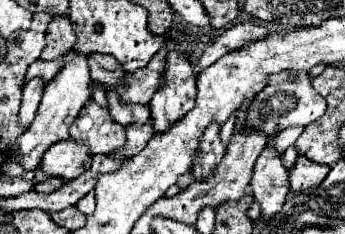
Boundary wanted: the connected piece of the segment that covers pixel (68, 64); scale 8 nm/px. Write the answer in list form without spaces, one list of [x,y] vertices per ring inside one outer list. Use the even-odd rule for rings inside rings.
[[[70,51],[68,55],[64,55],[64,67],[60,69],[60,73],[56,73],[56,77],[52,81],[46,83],[42,103],[36,111],[36,119],[32,121],[28,131],[18,137],[18,145],[20,145],[20,153],[22,153],[20,165],[24,169],[34,171],[38,167],[38,163],[42,161],[42,155],[50,149],[50,145],[70,137],[68,135],[70,123],[78,117],[80,109],[90,99],[90,83],[92,83],[92,79],[90,79],[88,55],[82,55],[78,51]]]

